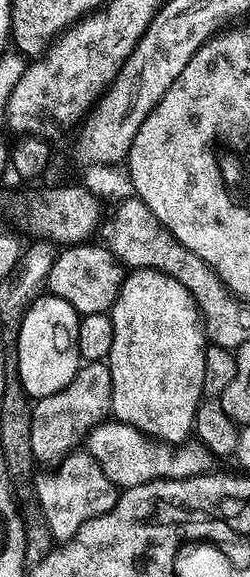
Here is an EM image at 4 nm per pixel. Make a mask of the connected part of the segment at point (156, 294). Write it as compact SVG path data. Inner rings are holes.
M134 268L125 275L120 287L120 293L114 302L110 315L112 317L112 325L114 326L114 346L110 346L110 354L106 363L112 379L111 415L119 423L133 424L140 432L147 432L149 436L155 436L157 439L167 443L175 445L185 443L193 435L196 427L196 411L202 399L204 375L206 374L206 354L204 353L206 333L200 310L196 307L195 298L190 294L190 290L186 290L186 286L182 286L182 282L178 282L173 276L167 276L164 272L159 272L154 268Z

